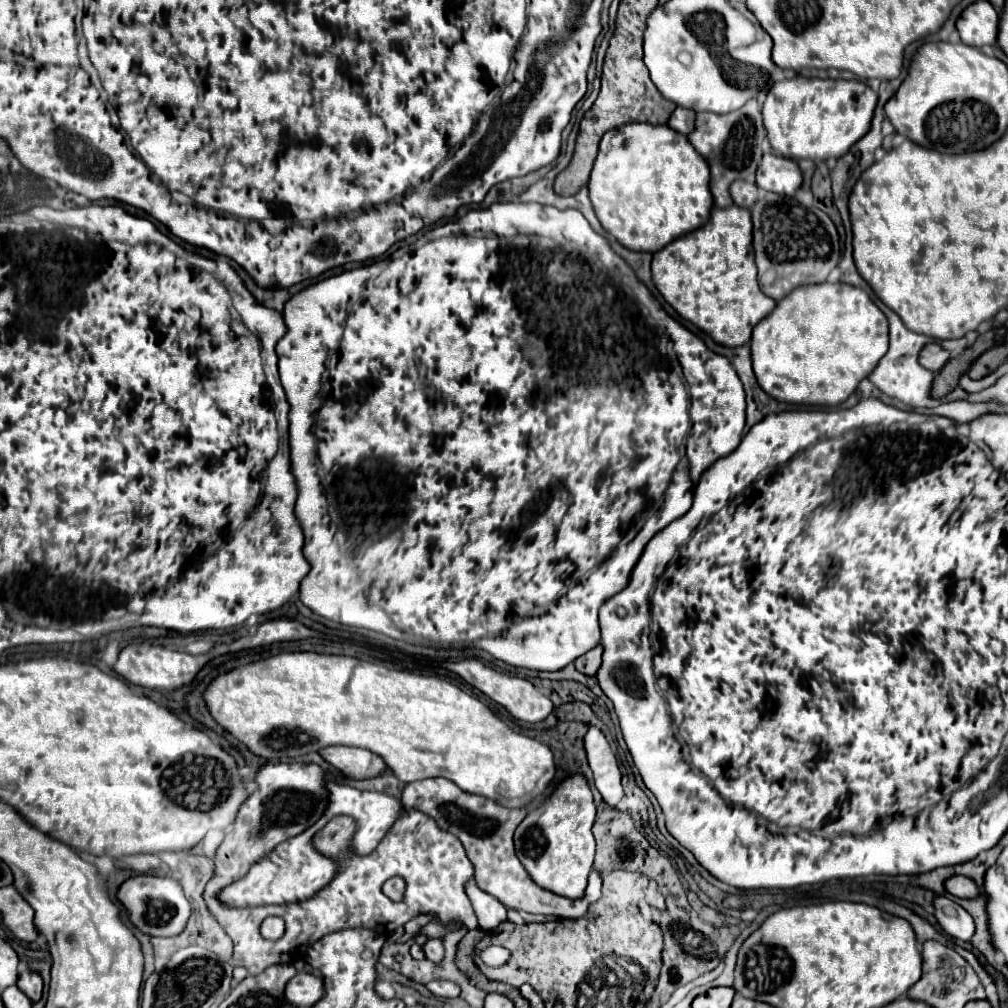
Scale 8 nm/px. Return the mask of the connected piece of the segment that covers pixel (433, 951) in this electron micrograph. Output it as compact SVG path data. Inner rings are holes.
M431 938L429 940L429 960L439 965L444 958L443 938Z

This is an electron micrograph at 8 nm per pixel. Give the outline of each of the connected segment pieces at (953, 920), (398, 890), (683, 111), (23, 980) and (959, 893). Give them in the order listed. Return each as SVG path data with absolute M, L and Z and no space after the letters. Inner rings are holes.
M945 896L935 898L935 918L941 924L941 928L957 940L969 942L971 936L975 934L975 922L971 914Z
M399 876L391 878L389 882L383 884L383 892L385 892L391 900L401 900L403 894L405 894L405 880L399 878Z
M677 106L673 112L671 112L671 118L669 118L669 128L673 128L675 132L683 134L683 136L689 136L693 130L695 130L695 110L691 108L683 108L683 106Z
M25 972L25 974L21 974L17 986L19 986L21 992L25 992L25 996L31 998L31 1002L39 1002L39 1000L41 1000L43 980L41 980L39 974L35 974L35 972Z
M953 876L951 880L947 880L945 888L957 898L977 898L979 896L977 884L967 876Z

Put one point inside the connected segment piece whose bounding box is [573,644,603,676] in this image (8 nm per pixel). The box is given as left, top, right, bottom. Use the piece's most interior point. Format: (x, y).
(589, 663)

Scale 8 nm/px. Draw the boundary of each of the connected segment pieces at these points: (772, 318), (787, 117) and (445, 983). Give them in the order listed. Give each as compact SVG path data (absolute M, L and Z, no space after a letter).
M821 282L795 288L753 328L751 358L759 386L771 398L789 404L837 406L873 372L887 346L887 318L865 290Z
M803 78L777 82L763 104L763 124L775 154L801 160L827 160L843 156L869 132L877 94L859 80Z
M431 980L427 984L427 990L439 998L457 998L459 996L459 986L449 980Z

